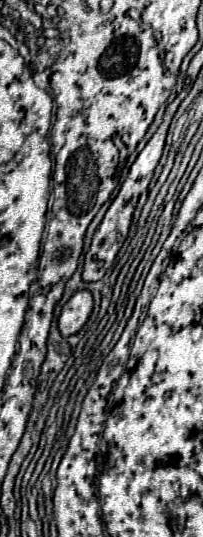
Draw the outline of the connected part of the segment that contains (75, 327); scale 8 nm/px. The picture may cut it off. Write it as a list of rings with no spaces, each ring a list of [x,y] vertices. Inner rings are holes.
[[[86,289],[76,291],[60,311],[60,317],[58,317],[60,335],[68,337],[68,335],[78,333],[82,329],[82,325],[88,321],[88,315],[92,313],[92,305],[94,303],[92,303],[90,291],[86,291]]]

